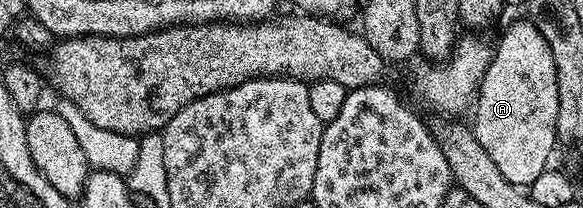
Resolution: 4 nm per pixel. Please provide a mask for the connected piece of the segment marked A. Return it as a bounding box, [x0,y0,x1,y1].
[472,18,558,189]

